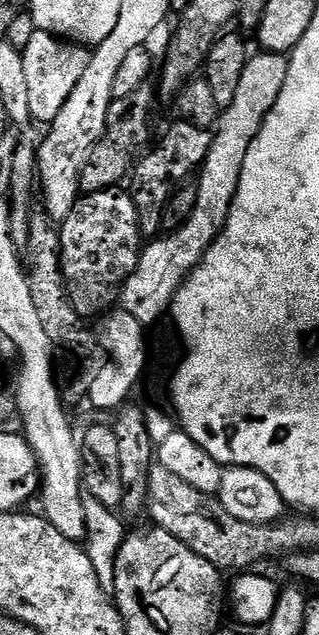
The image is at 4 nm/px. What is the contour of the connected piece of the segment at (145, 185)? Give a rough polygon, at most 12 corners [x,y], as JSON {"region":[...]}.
{"region":[[174,122],[132,172],[133,210],[158,234],[174,191],[204,163],[212,134]]}

